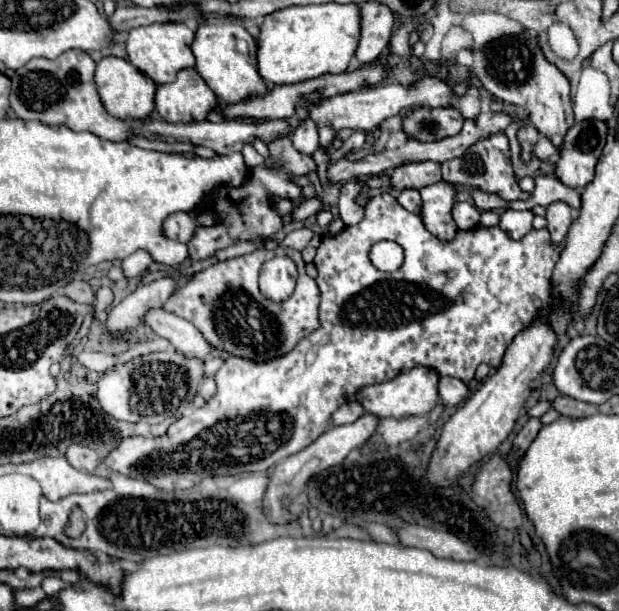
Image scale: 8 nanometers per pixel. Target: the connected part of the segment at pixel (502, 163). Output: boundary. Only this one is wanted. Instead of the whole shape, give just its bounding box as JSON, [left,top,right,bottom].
[442,133,532,201]

